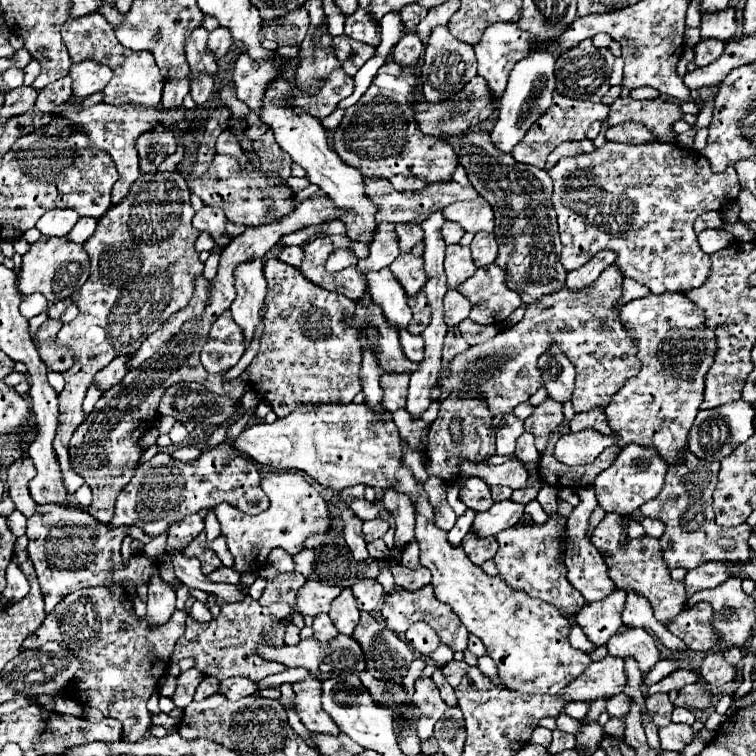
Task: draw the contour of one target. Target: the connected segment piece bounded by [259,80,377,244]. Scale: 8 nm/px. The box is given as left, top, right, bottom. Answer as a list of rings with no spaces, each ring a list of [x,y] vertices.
[[[275,80],[265,94],[265,106],[259,112],[261,120],[273,130],[277,144],[293,158],[293,162],[297,162],[299,166],[303,166],[307,170],[309,182],[317,184],[339,208],[345,208],[345,214],[339,216],[339,220],[347,226],[345,236],[349,240],[371,244],[373,232],[377,228],[377,220],[375,220],[377,206],[365,196],[361,172],[357,172],[357,168],[351,168],[349,164],[345,164],[337,156],[337,152],[329,150],[325,128],[321,126],[321,122],[317,118],[313,118],[309,114],[301,114],[301,116],[293,114],[291,106],[289,106],[289,100],[291,100],[289,94],[291,94],[289,82]]]

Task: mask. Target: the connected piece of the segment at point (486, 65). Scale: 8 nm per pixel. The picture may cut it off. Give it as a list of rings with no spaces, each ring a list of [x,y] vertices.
[[[493,24],[483,32],[481,42],[475,46],[475,54],[479,60],[479,70],[477,74],[481,74],[481,78],[487,80],[487,86],[491,90],[493,96],[493,108],[499,110],[499,100],[505,92],[505,84],[509,80],[509,72],[513,70],[513,64],[517,64],[517,60],[523,60],[525,56],[529,56],[529,52],[533,50],[533,38],[527,32],[521,32],[517,28],[517,24]]]

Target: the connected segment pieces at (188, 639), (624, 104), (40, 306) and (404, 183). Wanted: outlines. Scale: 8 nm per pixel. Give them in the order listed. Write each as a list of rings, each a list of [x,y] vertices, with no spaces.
[[[247,596],[243,602],[225,604],[217,618],[211,622],[197,622],[193,616],[187,616],[187,630],[183,638],[177,642],[171,662],[179,662],[183,658],[195,658],[195,668],[203,676],[215,676],[219,680],[231,678],[231,676],[245,676],[255,682],[263,680],[265,676],[279,674],[285,670],[285,666],[277,662],[263,660],[257,654],[257,644],[267,642],[273,646],[283,644],[283,634],[287,624],[291,622],[291,608],[283,602],[275,602],[267,608],[263,608],[257,600]]]
[[[617,98],[607,116],[607,124],[615,126],[627,120],[643,122],[661,142],[675,142],[673,124],[681,120],[685,114],[679,102],[667,102],[663,98],[657,100],[633,100],[633,98]]]
[[[33,294],[33,296],[23,296],[23,302],[19,306],[19,312],[25,316],[25,318],[33,318],[41,312],[45,312],[49,306],[49,302],[45,300],[45,296],[41,294]]]
[[[393,176],[389,182],[393,184],[393,188],[399,188],[401,192],[417,192],[417,190],[427,186],[425,180],[411,178],[411,176]]]

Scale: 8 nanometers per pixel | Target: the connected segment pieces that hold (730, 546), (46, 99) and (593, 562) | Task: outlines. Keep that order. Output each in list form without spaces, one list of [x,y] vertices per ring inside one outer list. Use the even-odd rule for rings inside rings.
[[[685,452],[681,462],[669,466],[663,490],[657,494],[657,498],[645,502],[639,508],[643,516],[657,518],[667,526],[659,544],[663,550],[663,560],[667,562],[669,570],[673,568],[693,570],[697,568],[697,564],[705,564],[713,560],[747,562],[751,558],[751,548],[747,544],[751,528],[747,524],[733,528],[721,528],[715,524],[715,512],[711,508],[711,502],[713,502],[713,490],[717,486],[718,474],[719,462],[707,462],[693,456],[691,452]]]
[[[65,76],[65,78],[61,78],[61,80],[51,82],[49,86],[45,86],[45,88],[39,92],[39,98],[37,98],[35,108],[41,110],[41,112],[51,112],[53,106],[65,104],[65,102],[69,102],[71,98],[73,98],[71,80],[69,80],[69,76]]]
[[[593,486],[589,488],[581,488],[579,490],[579,506],[573,508],[571,516],[567,518],[567,544],[565,544],[565,566],[569,570],[569,582],[571,586],[575,586],[575,590],[579,590],[583,594],[583,598],[587,602],[597,602],[597,600],[603,600],[607,598],[615,584],[613,580],[607,576],[607,564],[605,560],[601,558],[601,554],[597,552],[597,548],[593,548],[589,536],[587,536],[587,528],[589,528],[589,516],[593,512],[593,508],[597,506],[597,498],[595,498],[595,492],[593,492]]]

